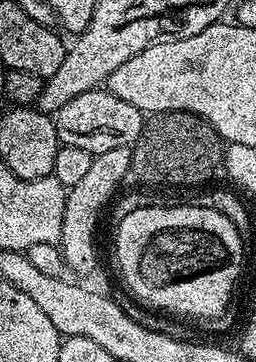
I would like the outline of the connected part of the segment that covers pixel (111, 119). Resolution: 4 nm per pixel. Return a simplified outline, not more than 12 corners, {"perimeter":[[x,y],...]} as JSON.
{"perimeter":[[105,87],[53,117],[61,145],[132,147],[146,114]]}

